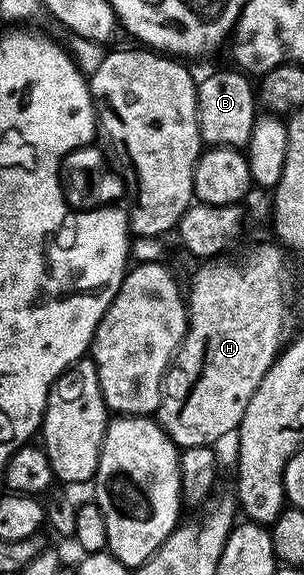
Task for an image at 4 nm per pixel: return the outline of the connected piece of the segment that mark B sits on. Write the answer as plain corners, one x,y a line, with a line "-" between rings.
240,69
233,71
213,71
197,84
197,124
201,134
201,142
205,147
248,148
251,129
259,114
259,99
255,87
249,84
250,76

